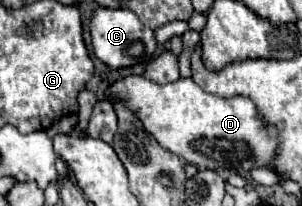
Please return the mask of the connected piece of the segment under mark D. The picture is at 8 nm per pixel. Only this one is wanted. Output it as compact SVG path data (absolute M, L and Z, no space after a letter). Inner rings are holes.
M131 74L113 82L107 88L105 98L113 104L125 102L125 106L129 106L129 110L141 118L145 130L153 134L163 148L199 170L227 168L231 172L249 172L255 166L265 168L273 160L277 130L263 126L255 104L245 96L221 98L201 90L191 78L155 84L145 76Z

